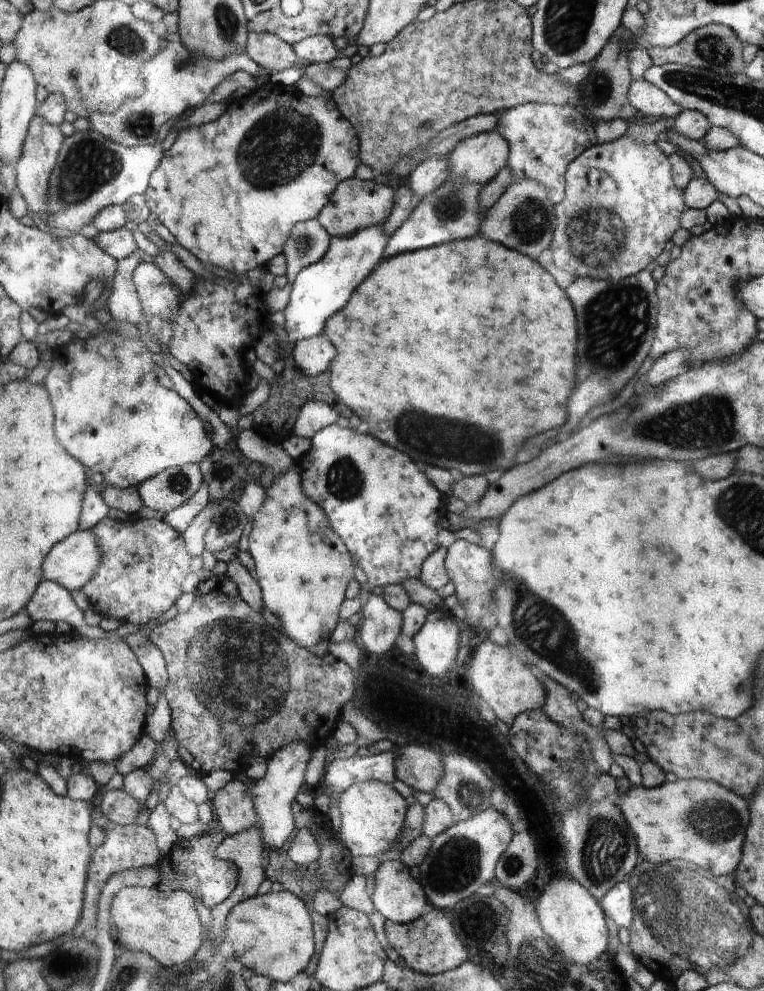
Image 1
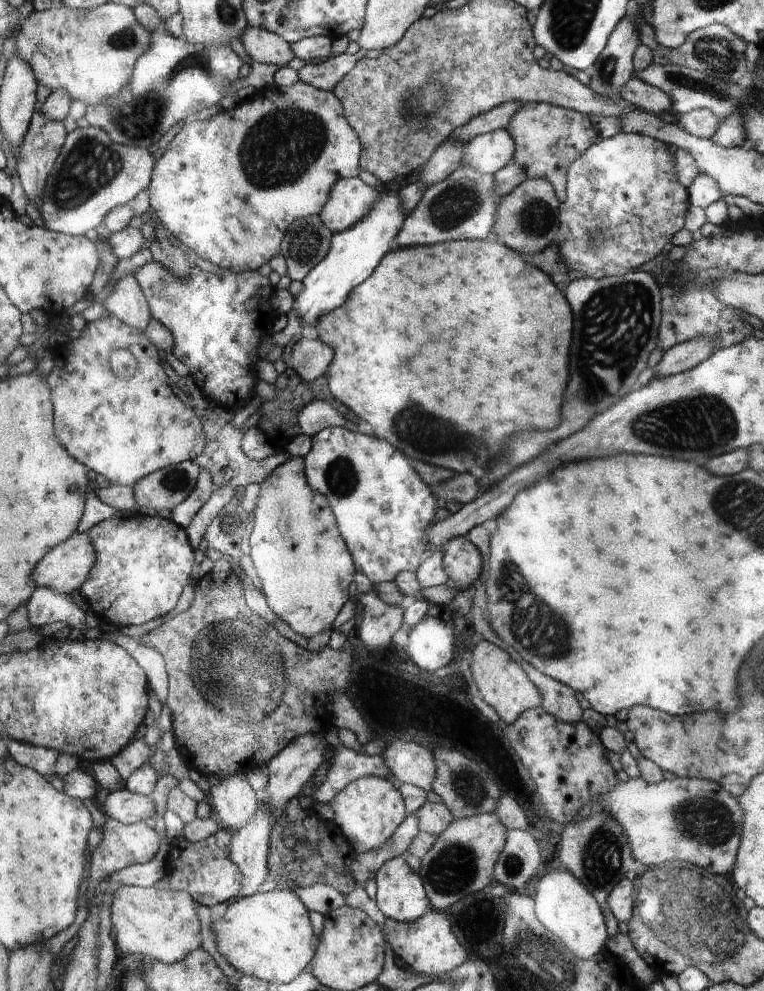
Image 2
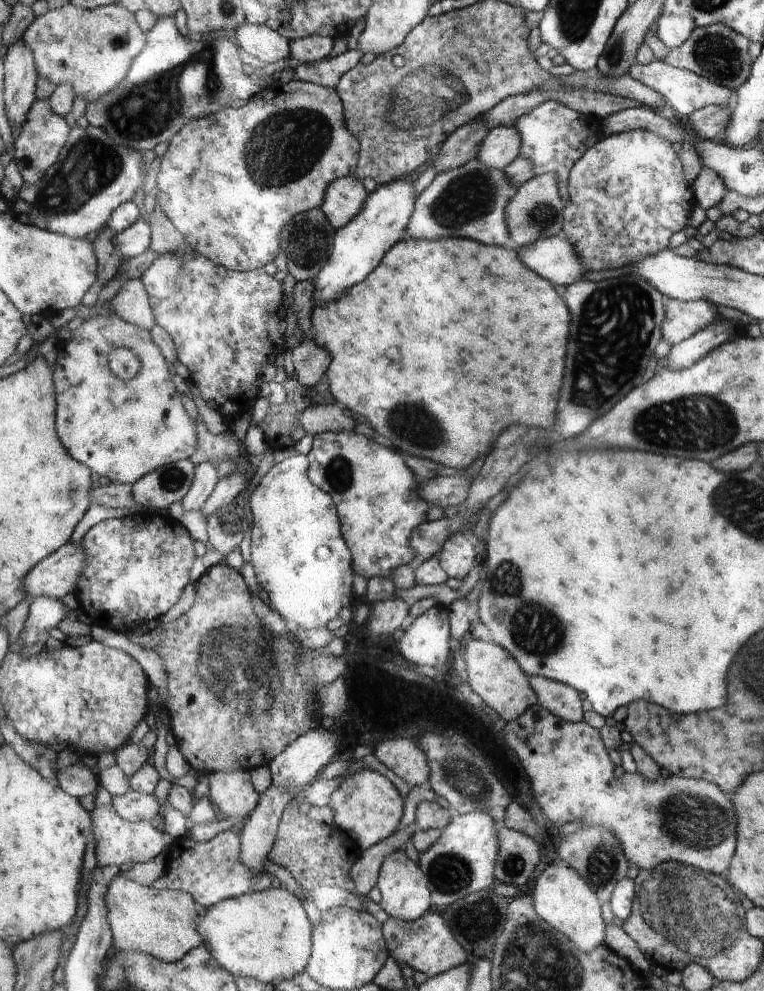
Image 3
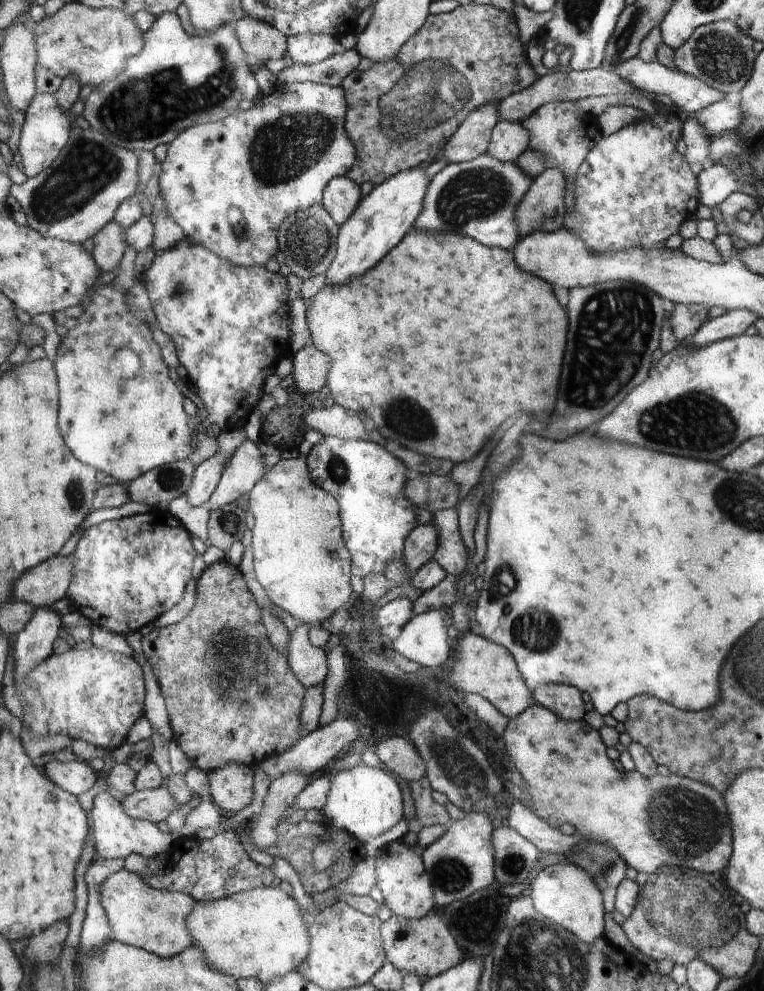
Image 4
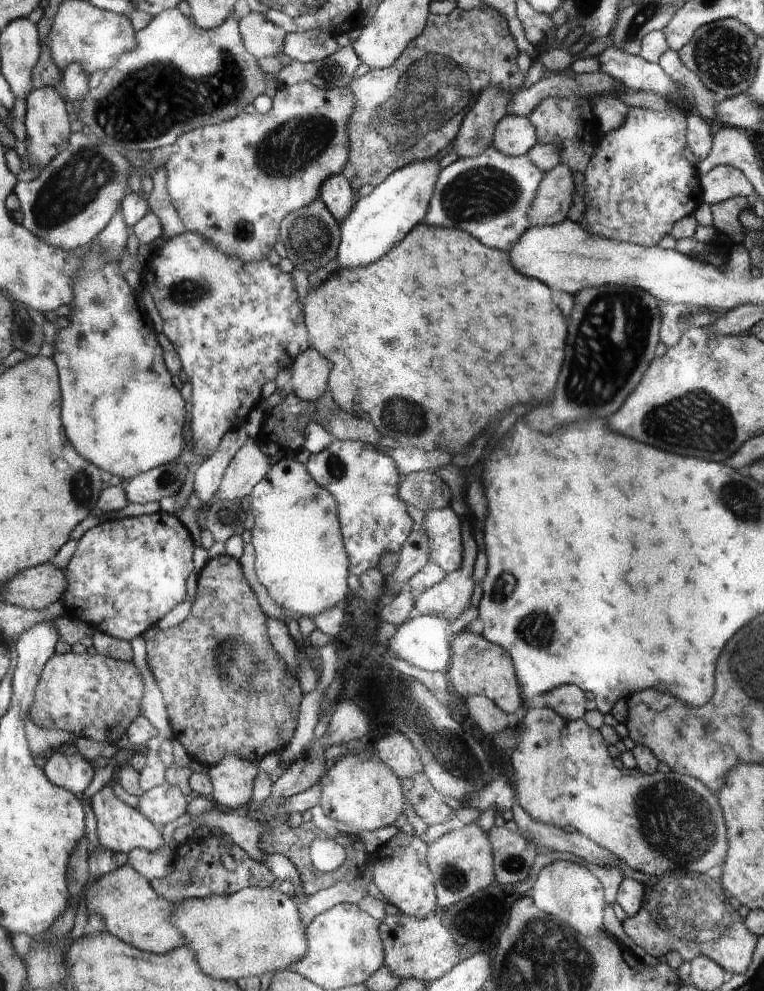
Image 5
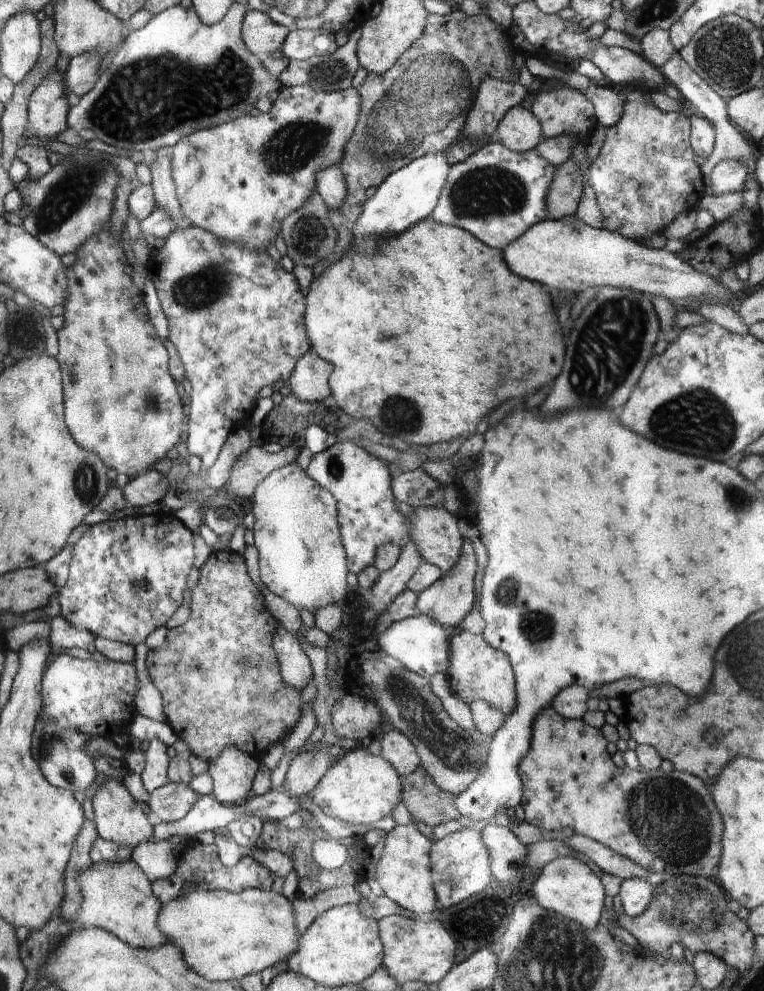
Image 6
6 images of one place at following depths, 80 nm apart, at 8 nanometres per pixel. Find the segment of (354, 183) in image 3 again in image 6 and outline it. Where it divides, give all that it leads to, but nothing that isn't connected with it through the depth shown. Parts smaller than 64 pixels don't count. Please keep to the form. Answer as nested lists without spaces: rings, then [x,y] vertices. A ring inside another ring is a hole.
[[[332,165],[318,174],[316,190],[324,199],[330,211],[340,208],[348,197],[347,179],[339,165]]]

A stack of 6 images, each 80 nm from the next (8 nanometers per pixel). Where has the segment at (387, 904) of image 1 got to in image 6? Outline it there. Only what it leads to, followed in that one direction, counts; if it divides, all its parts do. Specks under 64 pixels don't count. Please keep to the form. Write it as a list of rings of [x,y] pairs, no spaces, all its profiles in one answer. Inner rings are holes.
[[[413,823],[408,826],[397,825],[387,834],[377,863],[375,880],[384,891],[384,897],[416,915],[430,914],[436,906],[429,862],[431,847],[430,840]]]

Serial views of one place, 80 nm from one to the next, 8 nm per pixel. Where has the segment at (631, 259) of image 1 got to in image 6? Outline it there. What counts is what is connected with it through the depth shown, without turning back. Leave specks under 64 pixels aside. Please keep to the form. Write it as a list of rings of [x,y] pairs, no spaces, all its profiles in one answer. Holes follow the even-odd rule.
[[[632,87],[624,90],[624,114],[616,126],[606,130],[600,157],[589,165],[586,174],[587,186],[594,190],[595,199],[601,206],[603,228],[616,231],[633,241],[656,233],[662,234],[664,226],[668,226],[676,214],[696,208],[704,198],[703,172],[700,172],[702,168],[698,168],[694,162],[695,152],[691,147],[691,120],[688,114],[685,111],[660,111],[654,103],[648,102],[649,92]]]

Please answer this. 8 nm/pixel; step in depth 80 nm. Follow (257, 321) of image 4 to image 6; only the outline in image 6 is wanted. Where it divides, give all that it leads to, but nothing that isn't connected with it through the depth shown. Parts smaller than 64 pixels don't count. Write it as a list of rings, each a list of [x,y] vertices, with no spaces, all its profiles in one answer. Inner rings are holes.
[[[194,225],[175,228],[165,243],[152,252],[146,269],[168,320],[168,339],[176,347],[185,376],[192,384],[185,445],[190,455],[200,456],[202,464],[198,477],[203,481],[208,469],[218,460],[230,432],[241,428],[240,422],[250,410],[258,390],[272,387],[282,379],[288,383],[299,358],[312,350],[304,322],[306,296],[294,272],[286,271],[267,251],[246,250]]]

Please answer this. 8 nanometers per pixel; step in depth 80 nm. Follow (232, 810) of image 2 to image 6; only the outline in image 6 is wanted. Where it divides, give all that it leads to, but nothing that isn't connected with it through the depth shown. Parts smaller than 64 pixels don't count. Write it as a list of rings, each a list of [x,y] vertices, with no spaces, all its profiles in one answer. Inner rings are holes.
[[[228,746],[217,761],[210,764],[213,797],[220,804],[237,805],[246,801],[252,791],[254,774],[260,762],[247,751]]]

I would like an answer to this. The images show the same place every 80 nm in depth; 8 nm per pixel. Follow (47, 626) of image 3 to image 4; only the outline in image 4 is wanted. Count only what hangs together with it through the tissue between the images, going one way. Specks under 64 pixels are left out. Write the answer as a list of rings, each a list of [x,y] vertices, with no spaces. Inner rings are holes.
[[[48,607],[35,609],[32,618],[14,637],[13,647],[18,678],[32,672],[34,666],[42,664],[51,657],[52,646],[60,630],[58,613]]]

